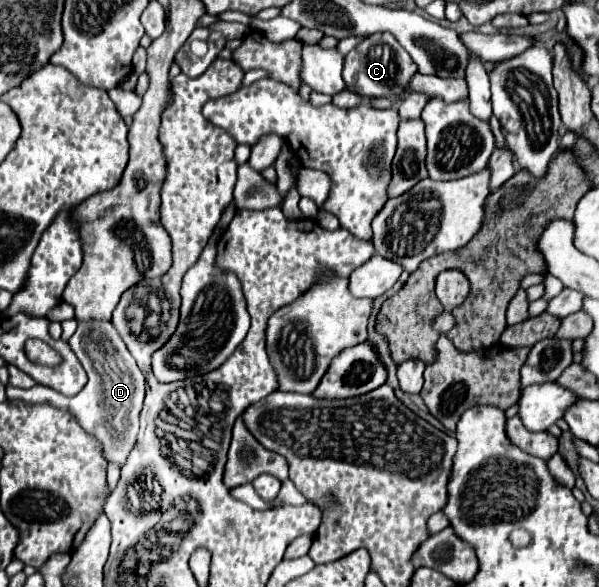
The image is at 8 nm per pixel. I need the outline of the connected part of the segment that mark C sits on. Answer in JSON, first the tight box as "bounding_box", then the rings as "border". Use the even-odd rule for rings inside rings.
{"bounding_box":[342,33,416,99],"border":[[[374,33],[346,55],[342,77],[344,77],[346,89],[350,89],[352,93],[358,93],[364,99],[378,99],[378,97],[398,99],[398,97],[404,97],[406,87],[414,77],[414,73],[416,73],[416,63],[394,39],[394,35]]]}

